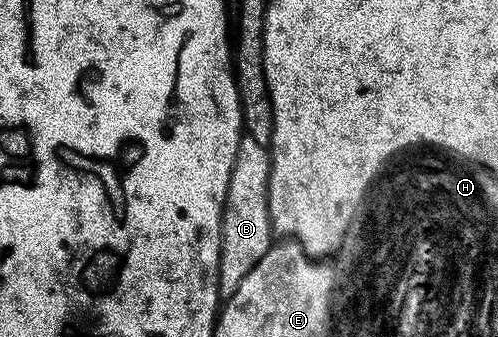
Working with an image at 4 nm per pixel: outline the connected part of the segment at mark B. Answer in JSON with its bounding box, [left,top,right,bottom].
[218,134,273,299]

